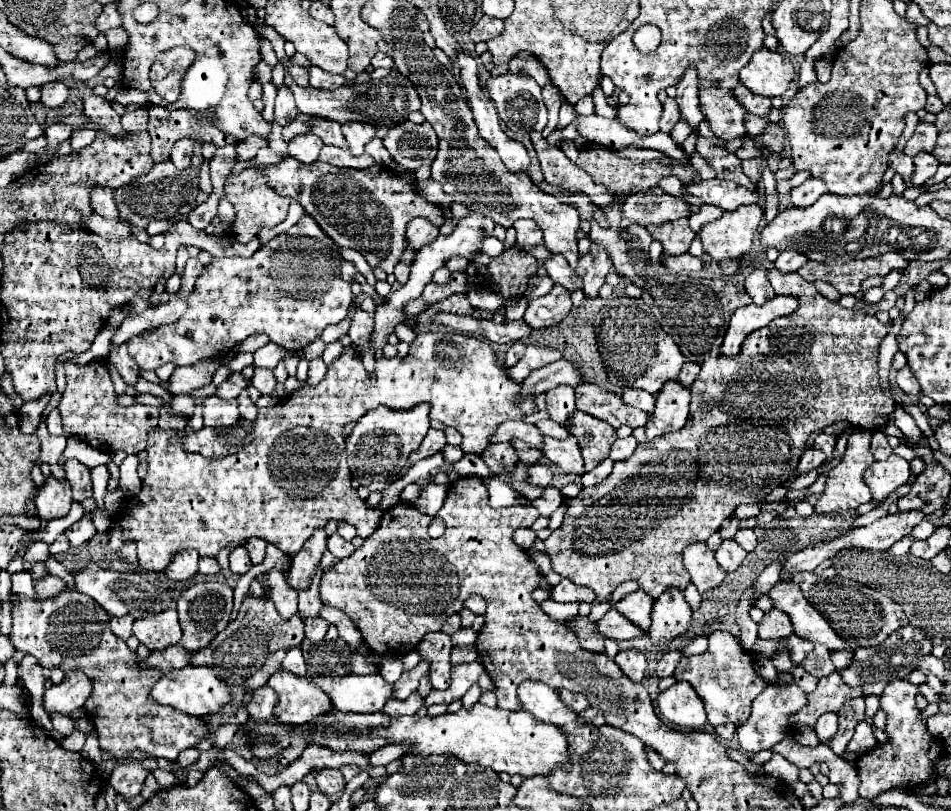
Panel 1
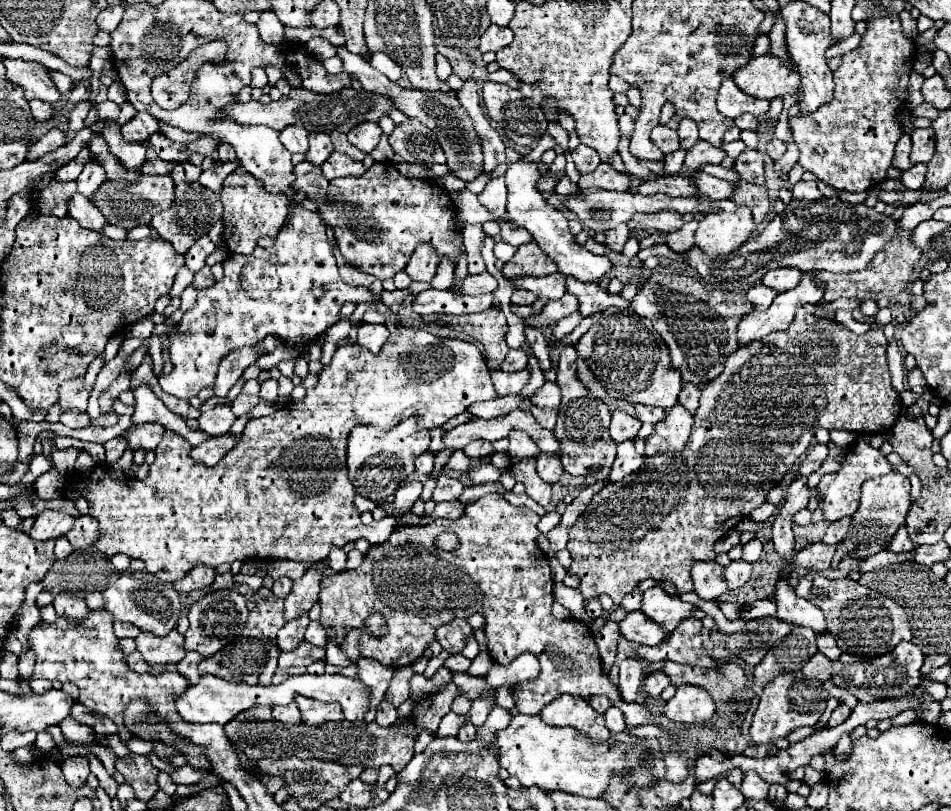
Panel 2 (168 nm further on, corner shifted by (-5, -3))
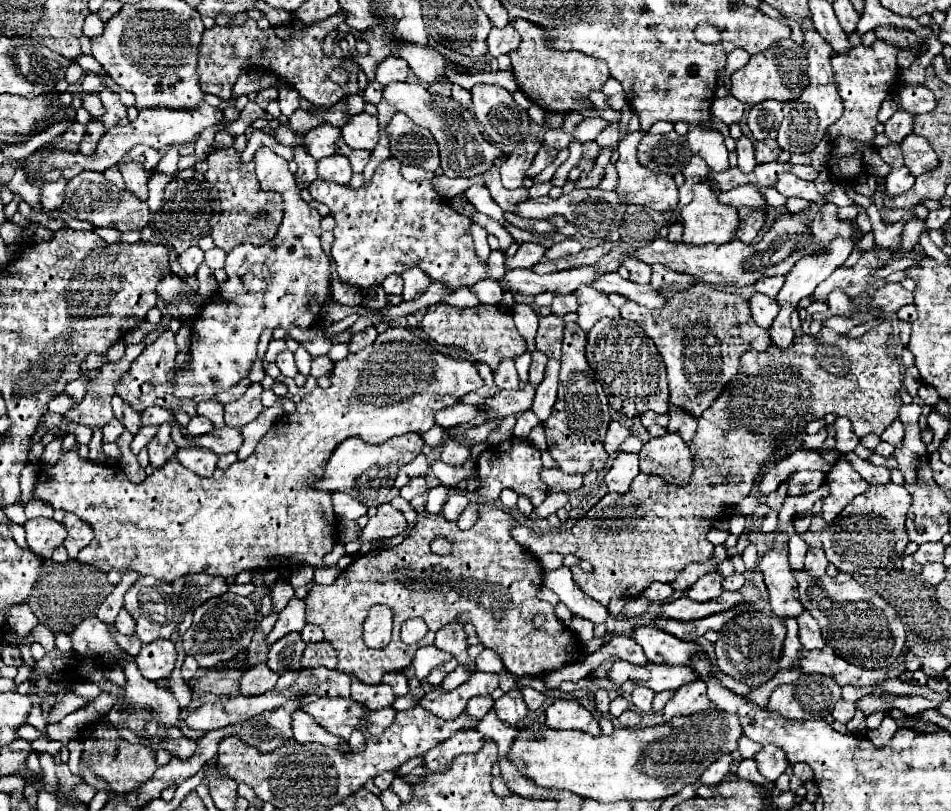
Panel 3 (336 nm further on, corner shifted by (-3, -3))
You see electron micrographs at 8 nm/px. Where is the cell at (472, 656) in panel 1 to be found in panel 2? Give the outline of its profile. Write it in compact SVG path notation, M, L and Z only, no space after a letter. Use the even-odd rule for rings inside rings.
M453 654L445 660L445 668L455 670L455 672L467 672L471 666L471 660L467 660L463 654Z

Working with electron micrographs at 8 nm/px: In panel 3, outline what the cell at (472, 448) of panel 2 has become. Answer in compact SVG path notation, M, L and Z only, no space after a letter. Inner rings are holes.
M447 440L441 448L441 462L445 464L451 464L451 466L457 466L457 464L463 464L467 458L471 456L469 448L465 448L463 444L459 444L457 440Z

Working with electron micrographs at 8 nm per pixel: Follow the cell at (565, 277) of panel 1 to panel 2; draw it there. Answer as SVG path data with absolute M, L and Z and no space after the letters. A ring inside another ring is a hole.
M567 276L565 280L567 292L575 294L579 298L579 312L583 316L589 316L593 312L605 310L609 306L615 306L621 310L628 309L630 302L621 296L613 296L607 290L603 290L599 284L581 282L575 280L575 276Z

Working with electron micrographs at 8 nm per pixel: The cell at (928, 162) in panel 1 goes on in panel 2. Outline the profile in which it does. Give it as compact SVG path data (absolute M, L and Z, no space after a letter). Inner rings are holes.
M913 164L907 172L901 174L901 182L905 184L905 188L921 188L925 184L925 176L927 176L927 166L925 164Z

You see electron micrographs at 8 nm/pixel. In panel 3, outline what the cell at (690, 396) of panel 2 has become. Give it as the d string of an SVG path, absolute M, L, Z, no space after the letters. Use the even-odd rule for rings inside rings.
M677 408L669 410L669 416L671 416L671 422L669 422L667 430L669 430L669 432L677 432L677 434L685 440L685 444L689 444L691 438L695 436L697 420L695 420L691 414L687 414L687 412L683 412L683 410L677 410Z

